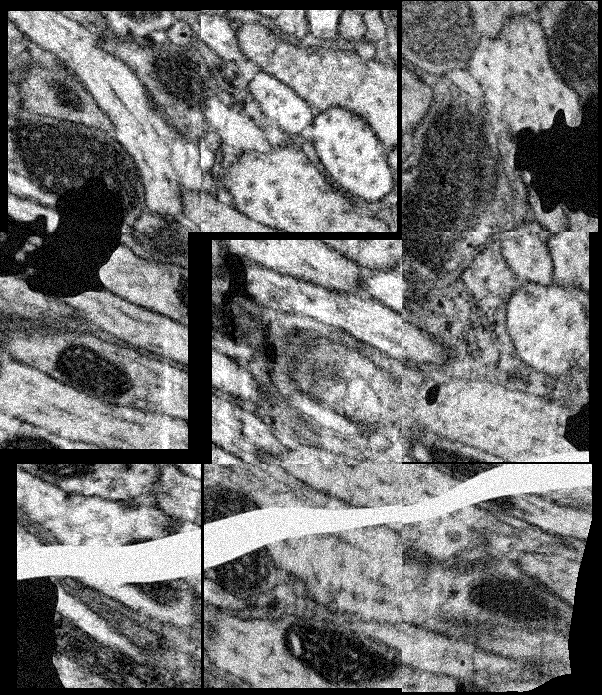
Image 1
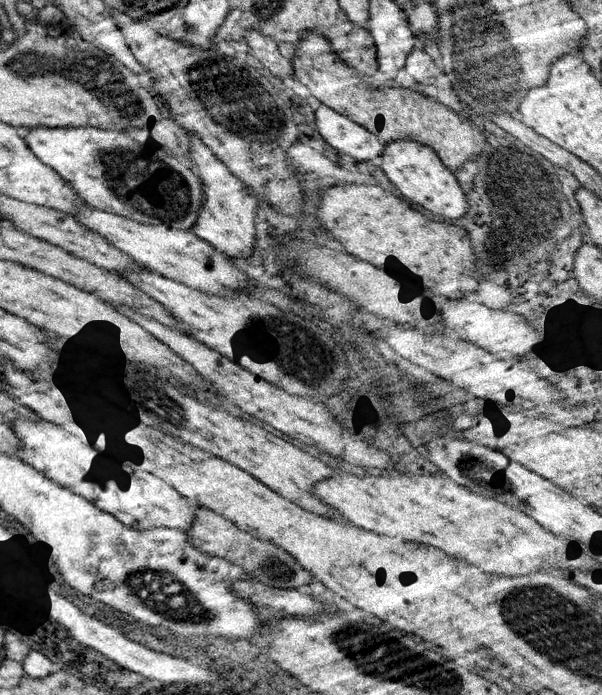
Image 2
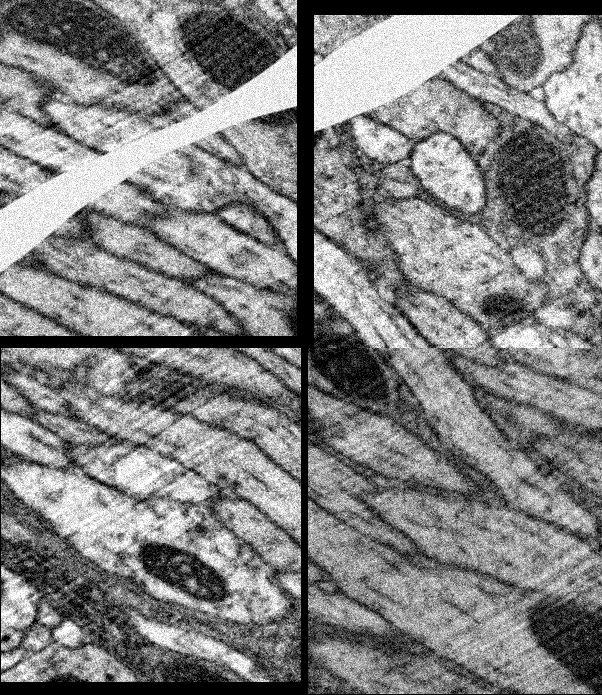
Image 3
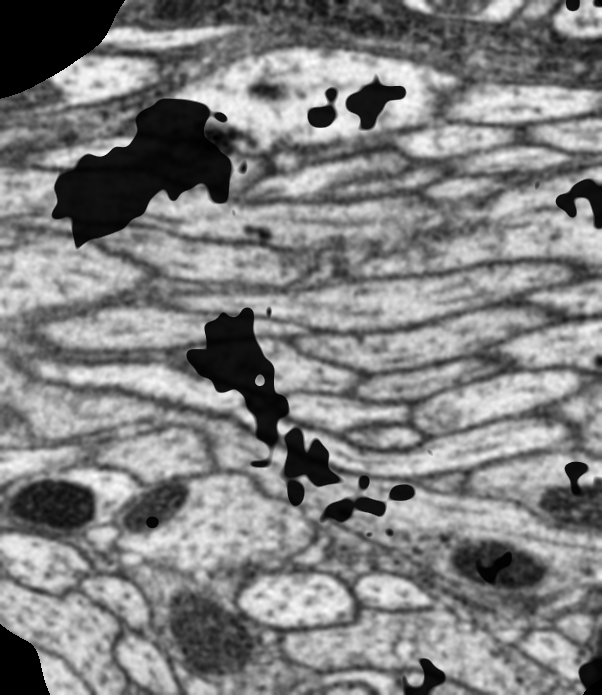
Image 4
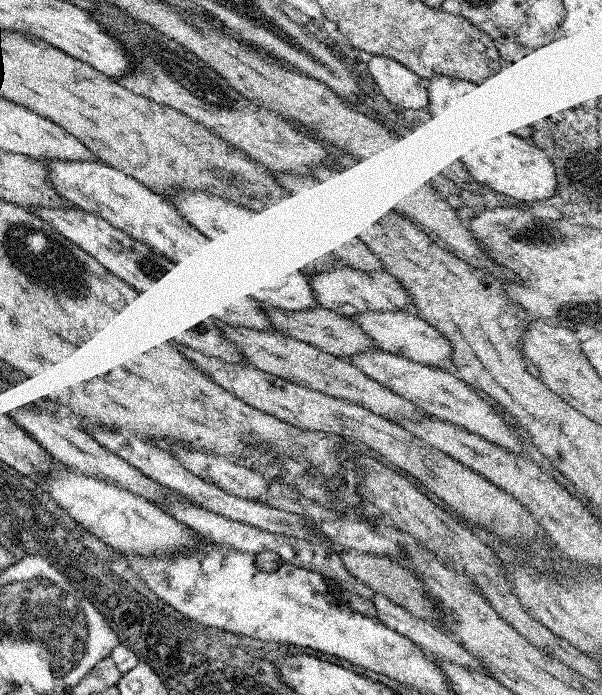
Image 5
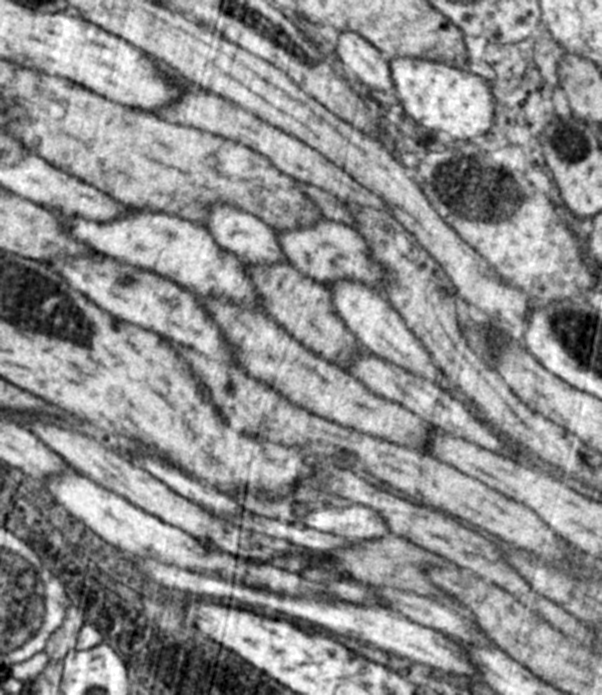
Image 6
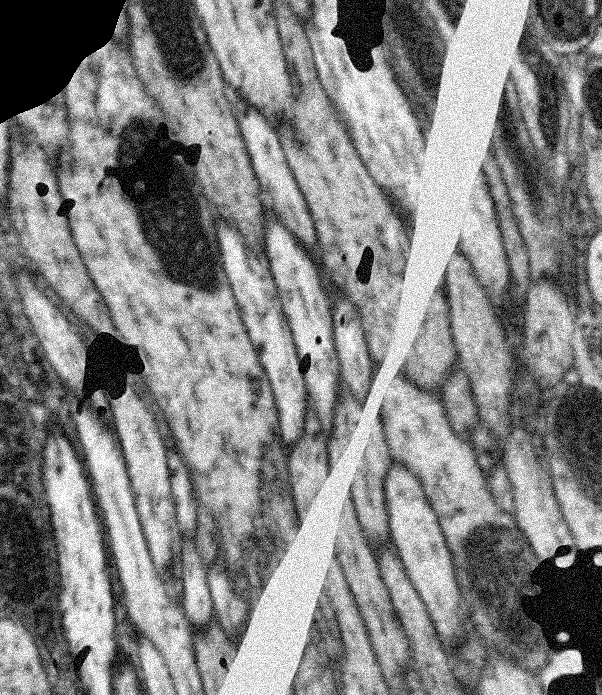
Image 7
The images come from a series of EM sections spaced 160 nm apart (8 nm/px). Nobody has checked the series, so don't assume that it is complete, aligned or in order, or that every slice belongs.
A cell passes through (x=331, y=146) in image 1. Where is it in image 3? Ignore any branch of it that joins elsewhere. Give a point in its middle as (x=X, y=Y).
(x=446, y=170)

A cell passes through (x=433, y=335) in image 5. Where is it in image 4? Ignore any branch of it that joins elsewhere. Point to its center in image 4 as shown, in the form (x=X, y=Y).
(x=330, y=413)

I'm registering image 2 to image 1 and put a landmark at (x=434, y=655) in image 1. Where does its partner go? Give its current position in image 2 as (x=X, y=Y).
(x=479, y=670)

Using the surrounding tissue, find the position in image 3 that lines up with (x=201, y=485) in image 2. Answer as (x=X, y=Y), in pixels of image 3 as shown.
(x=196, y=454)

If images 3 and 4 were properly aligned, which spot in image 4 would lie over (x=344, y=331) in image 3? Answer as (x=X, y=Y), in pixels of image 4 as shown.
(x=300, y=406)

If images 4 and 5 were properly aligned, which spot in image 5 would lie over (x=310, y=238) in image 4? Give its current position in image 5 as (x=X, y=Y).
(x=295, y=472)

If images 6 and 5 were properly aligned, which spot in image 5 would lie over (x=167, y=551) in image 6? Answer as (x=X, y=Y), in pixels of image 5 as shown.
(x=226, y=573)

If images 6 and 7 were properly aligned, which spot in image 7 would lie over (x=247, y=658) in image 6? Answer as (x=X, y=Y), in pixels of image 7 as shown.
(x=59, y=588)

